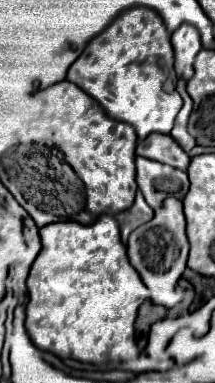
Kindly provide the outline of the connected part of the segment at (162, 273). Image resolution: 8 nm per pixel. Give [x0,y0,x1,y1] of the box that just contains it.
[128,197,188,307]

